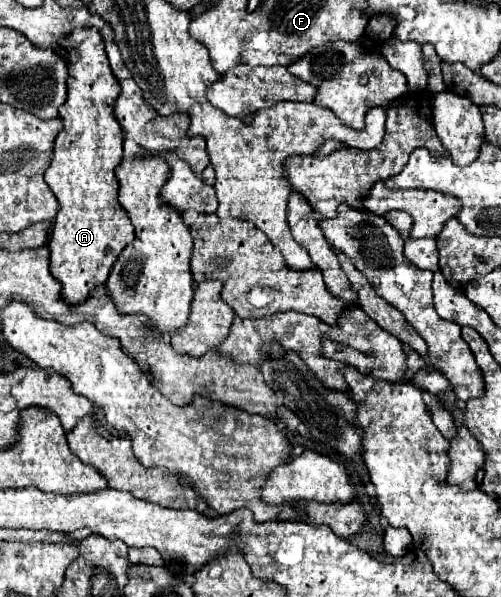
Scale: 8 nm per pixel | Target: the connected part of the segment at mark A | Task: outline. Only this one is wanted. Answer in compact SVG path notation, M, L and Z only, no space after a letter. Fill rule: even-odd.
M74 29L68 37L64 37L62 45L66 51L64 61L68 65L68 81L66 81L68 99L60 107L60 119L64 127L56 137L54 159L44 175L48 187L52 189L60 205L48 247L50 247L50 273L62 283L64 301L70 305L78 305L92 293L92 287L108 279L108 273L114 261L118 259L120 249L124 249L134 239L134 227L128 221L128 215L124 213L122 205L118 203L120 185L114 175L114 167L122 161L124 135L120 123L112 113L112 105L120 95L120 85L116 85L116 77L112 77L108 57L104 53L104 41L98 29Z

